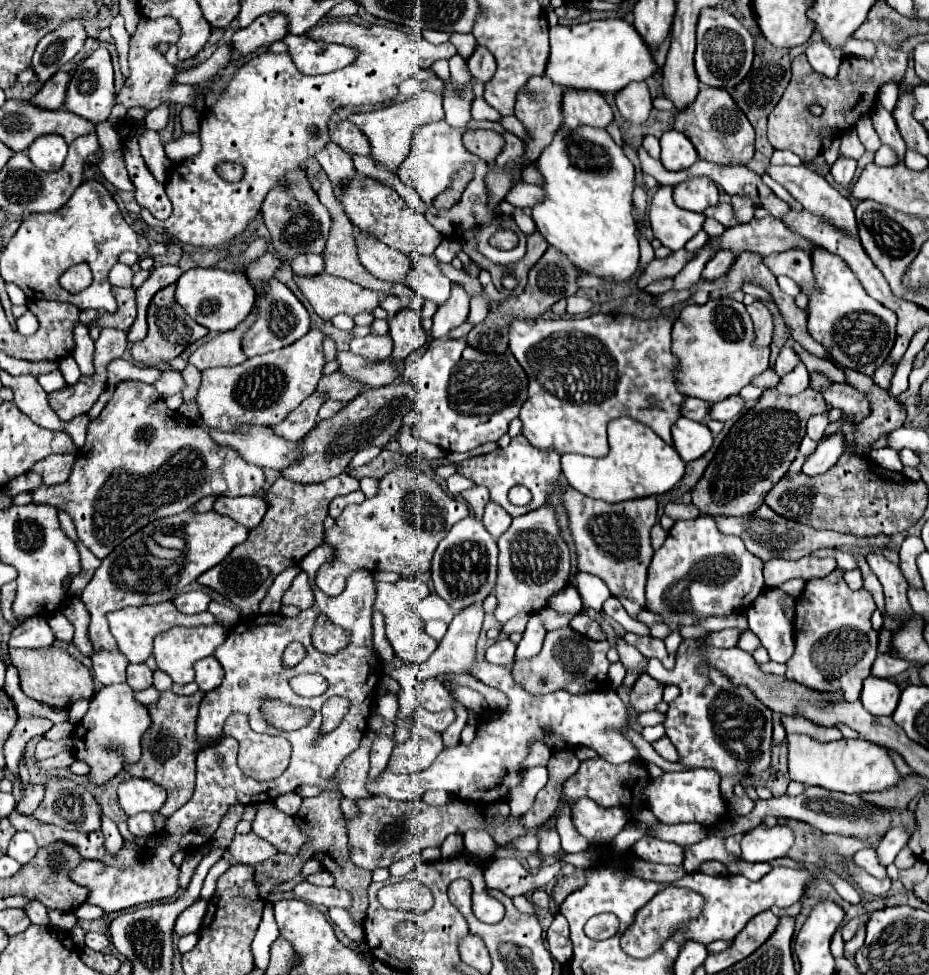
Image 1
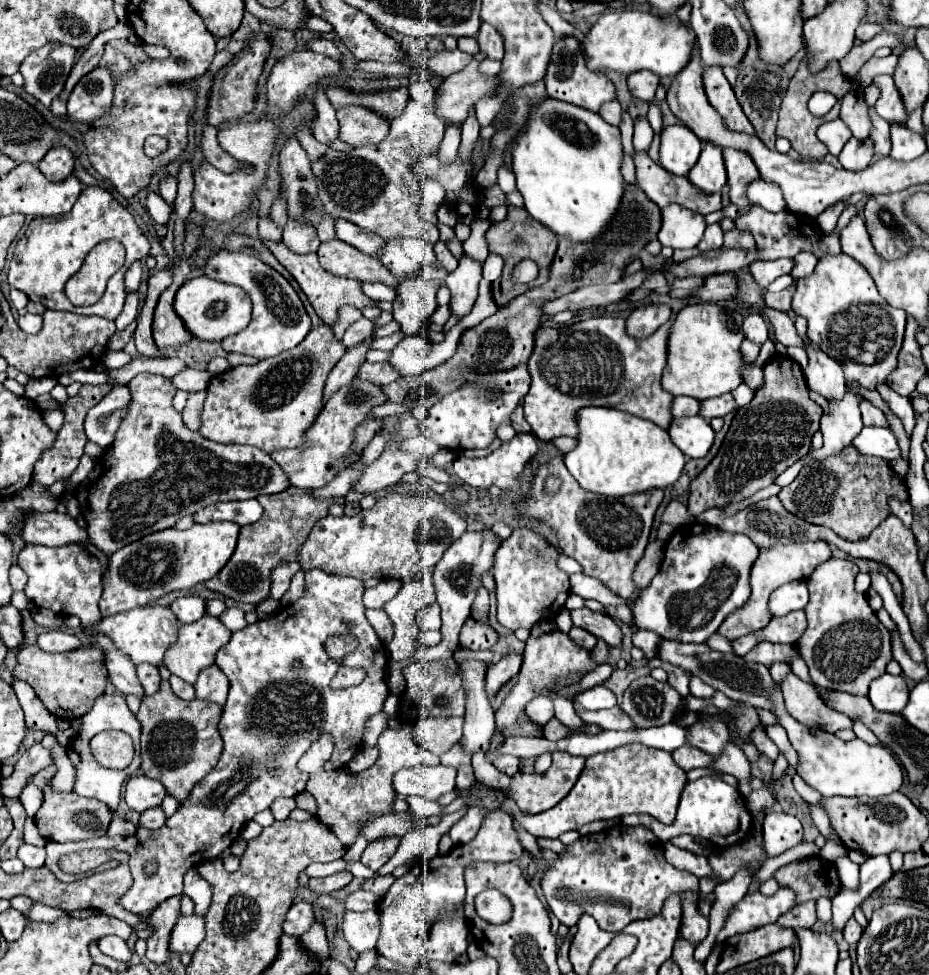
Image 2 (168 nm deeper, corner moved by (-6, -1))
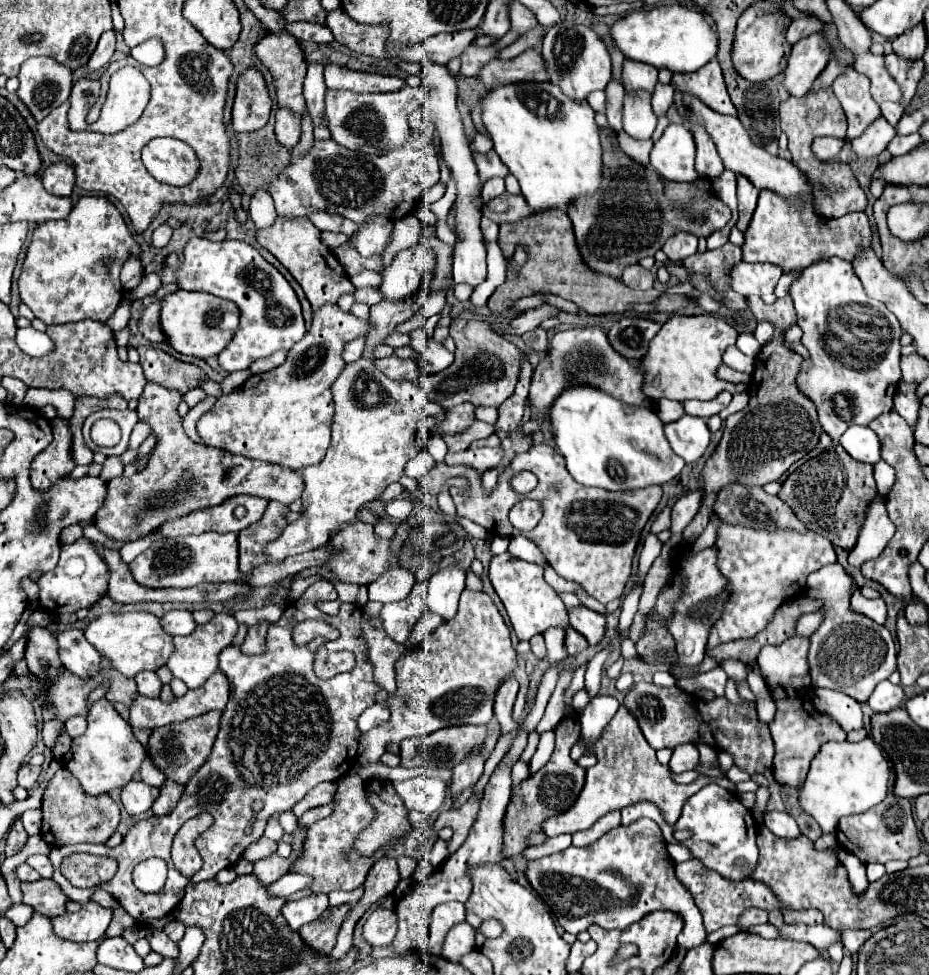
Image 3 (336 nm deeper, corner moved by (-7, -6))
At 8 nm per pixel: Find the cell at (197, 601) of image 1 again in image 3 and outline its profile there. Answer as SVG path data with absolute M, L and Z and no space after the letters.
M171 610L161 618L161 626L171 636L187 636L195 630L193 612L191 610Z

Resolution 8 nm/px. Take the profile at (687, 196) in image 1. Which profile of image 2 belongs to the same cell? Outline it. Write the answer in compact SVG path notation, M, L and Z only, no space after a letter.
M704 141L698 163L688 173L688 179L706 193L718 193L726 185L726 167L722 159L722 149L718 145Z

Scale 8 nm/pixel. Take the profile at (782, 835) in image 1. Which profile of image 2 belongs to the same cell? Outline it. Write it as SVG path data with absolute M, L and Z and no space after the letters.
M768 811L764 817L764 849L776 857L802 841L802 825L794 815Z

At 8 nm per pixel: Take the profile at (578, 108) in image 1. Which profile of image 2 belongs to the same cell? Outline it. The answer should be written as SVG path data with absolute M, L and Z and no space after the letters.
M556 37L556 43L552 47L552 57L544 75L544 83L550 97L556 97L560 101L568 101L592 111L598 111L602 103L612 101L616 97L612 81L602 71L588 69L580 39L576 37Z

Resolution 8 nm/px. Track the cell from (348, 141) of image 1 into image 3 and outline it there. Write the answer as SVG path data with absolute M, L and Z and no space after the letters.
M405 86L403 90L389 94L353 94L347 90L327 90L325 110L331 138L349 150L363 150L373 154L397 148L407 140L409 114L415 112L419 104L425 102L425 98L427 90L423 86Z

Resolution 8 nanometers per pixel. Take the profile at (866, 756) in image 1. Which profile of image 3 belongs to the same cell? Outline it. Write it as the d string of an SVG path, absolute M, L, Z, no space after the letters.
M865 738L857 744L851 742L825 742L819 754L811 760L811 768L805 780L805 786L799 794L801 808L817 820L823 834L835 830L835 824L841 816L859 814L877 806L891 792L891 764L885 758L883 750L871 740Z

